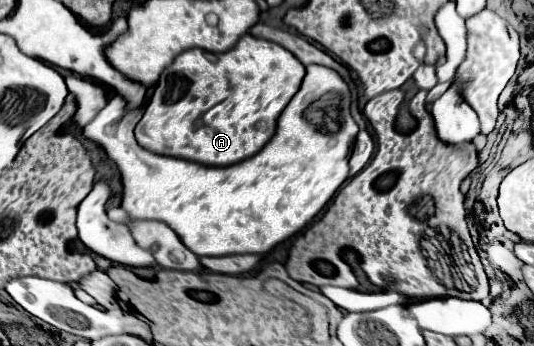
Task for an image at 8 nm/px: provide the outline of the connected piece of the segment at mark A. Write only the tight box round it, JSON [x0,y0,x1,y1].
[135,35,305,165]

